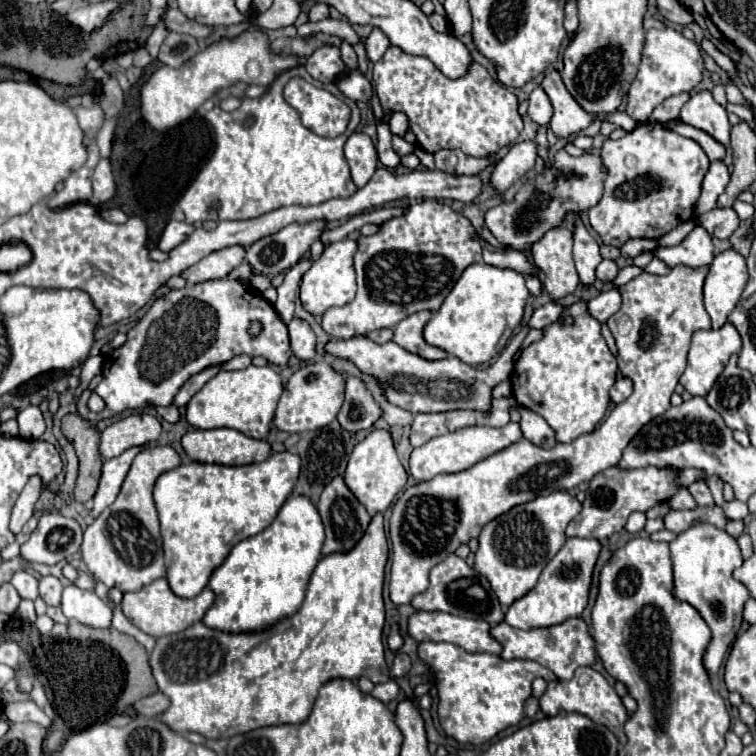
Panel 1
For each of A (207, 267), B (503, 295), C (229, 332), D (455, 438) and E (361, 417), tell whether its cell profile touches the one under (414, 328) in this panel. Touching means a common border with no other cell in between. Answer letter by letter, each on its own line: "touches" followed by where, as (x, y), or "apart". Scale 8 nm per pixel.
A: apart
B: touches (428, 342)
C: apart
D: apart
E: apart

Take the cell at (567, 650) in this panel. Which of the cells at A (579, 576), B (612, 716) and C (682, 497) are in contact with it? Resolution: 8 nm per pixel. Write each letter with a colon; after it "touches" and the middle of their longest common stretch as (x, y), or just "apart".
A: touches (539, 627)
B: touches (574, 672)
C: apart

